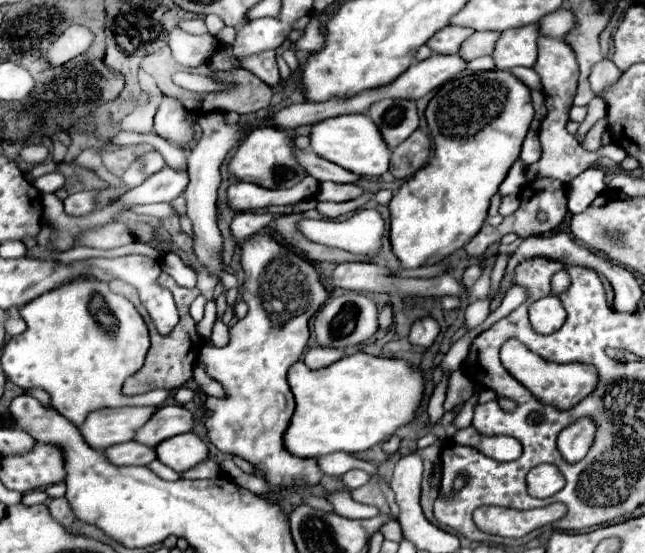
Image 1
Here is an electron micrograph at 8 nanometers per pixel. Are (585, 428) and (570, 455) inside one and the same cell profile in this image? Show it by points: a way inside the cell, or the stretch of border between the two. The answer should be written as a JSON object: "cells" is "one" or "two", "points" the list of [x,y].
{"cells":"one","points":[[572,455]]}

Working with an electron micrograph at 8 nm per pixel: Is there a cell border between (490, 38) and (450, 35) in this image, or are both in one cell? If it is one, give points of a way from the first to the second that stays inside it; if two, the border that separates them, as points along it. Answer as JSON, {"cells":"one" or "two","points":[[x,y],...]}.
{"cells":"two","points":[[458,54],[461,44],[464,43],[466,39],[469,39],[469,36],[472,36],[474,31]]}

